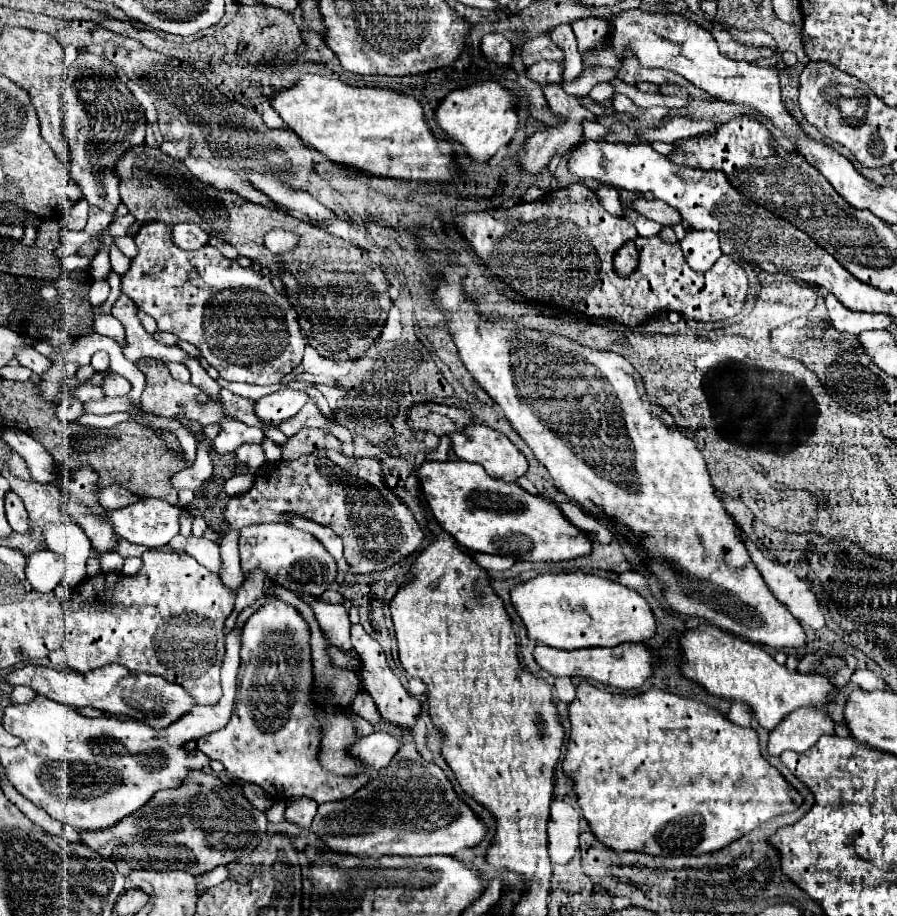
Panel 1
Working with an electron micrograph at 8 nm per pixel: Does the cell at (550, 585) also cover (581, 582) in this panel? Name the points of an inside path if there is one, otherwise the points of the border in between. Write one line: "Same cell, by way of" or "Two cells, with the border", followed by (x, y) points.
Same cell, by way of (579, 580)

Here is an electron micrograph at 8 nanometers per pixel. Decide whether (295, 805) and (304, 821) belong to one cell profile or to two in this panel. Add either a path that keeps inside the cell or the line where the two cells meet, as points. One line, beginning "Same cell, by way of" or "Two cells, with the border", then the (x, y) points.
Same cell, by way of (308, 817)

